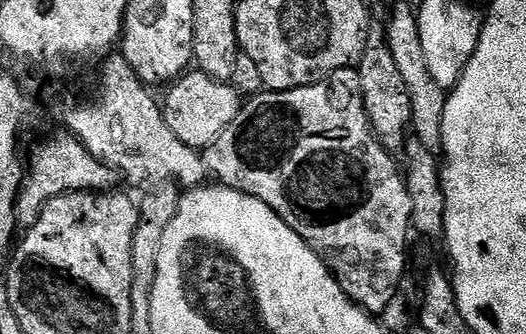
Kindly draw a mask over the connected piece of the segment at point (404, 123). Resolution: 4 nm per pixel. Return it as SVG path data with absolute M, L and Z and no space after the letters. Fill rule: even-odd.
M382 41L371 42L362 55L361 63L356 67L366 112L370 118L370 127L374 136L382 142L382 146L391 153L398 153L405 148L408 142L410 126L410 98L408 85L404 85L404 77L400 77L400 69L392 57L390 48Z

